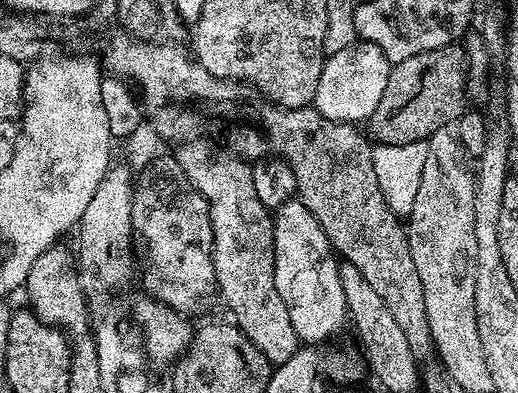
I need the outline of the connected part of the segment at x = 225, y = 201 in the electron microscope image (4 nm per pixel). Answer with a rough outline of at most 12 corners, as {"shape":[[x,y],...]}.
{"shape":[[185,163],[208,200],[214,281],[280,367],[300,348],[276,292],[274,223],[254,171]]}

